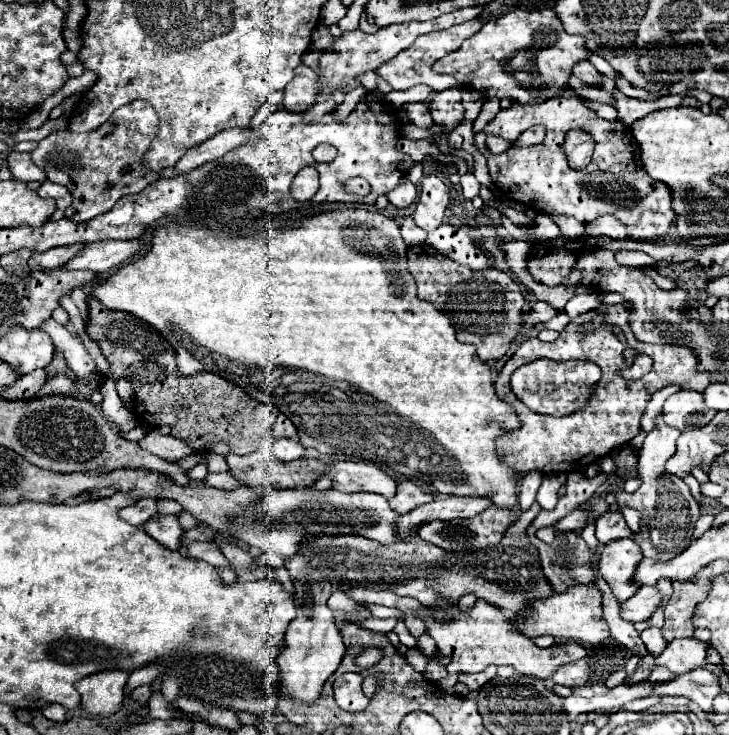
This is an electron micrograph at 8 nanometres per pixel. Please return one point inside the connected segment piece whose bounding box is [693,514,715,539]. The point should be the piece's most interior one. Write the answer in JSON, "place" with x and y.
{"place":[703,523]}

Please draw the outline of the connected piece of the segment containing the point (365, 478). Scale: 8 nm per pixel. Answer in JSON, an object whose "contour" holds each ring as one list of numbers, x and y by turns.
{"contour":[[336,462,328,466,328,476,334,478,334,488,340,492,374,492,386,498,392,498,396,492,396,480,370,462]]}

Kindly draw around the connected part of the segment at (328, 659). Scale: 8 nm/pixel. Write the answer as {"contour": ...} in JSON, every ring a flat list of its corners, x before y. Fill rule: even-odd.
{"contour":[[294,554,284,560,284,566,294,584,294,600,298,614,288,624,284,632,284,650,278,656,280,676,282,676,282,698,290,698,300,704,314,704,320,698,322,684,336,672,340,666,346,646,342,642,342,634,334,624,334,614,326,606,332,594,332,582,320,574,304,556]]}

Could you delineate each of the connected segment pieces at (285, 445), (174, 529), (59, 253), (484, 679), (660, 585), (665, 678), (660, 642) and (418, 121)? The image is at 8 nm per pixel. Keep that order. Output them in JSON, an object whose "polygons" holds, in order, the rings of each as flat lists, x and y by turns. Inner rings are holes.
{"polygons":[[[276,440,274,442,274,456,278,460,284,460,284,462,290,462,290,460,296,460,304,454,304,446,298,442,298,440]],[[162,514,162,516,152,516,148,518,142,528,154,538,158,540,162,546,170,548,170,550,178,550,180,546,180,536,184,534,184,530,178,524,178,516,174,514]],[[72,244,72,246,50,248,46,252,34,252,30,258,30,268,40,270,40,272,62,268,62,264,66,264,66,260,72,260,74,256,78,256,78,252,82,252,82,248,84,248,84,244]],[[488,666,484,672,478,673,462,673,460,680,472,690,472,692,478,692,482,686,486,686,492,678,496,676,496,668,494,666]],[[663,577,657,582,656,587,663,594,662,602,658,608,664,608,673,594,672,583,669,579]],[[656,668,652,674,650,674,650,682,652,684,662,684,662,682,670,682,674,680,676,676,668,670,668,668]],[[648,628,648,630,644,630,640,634,640,638,642,638,646,650,652,652,652,654,660,654,666,648,666,642,662,638,662,630,660,628]],[[408,103,404,105,403,110,408,120,421,128,429,128,433,123,430,111,424,103]]]}

